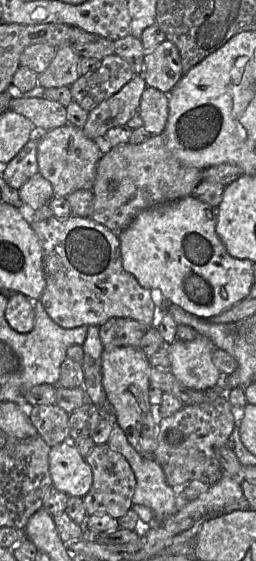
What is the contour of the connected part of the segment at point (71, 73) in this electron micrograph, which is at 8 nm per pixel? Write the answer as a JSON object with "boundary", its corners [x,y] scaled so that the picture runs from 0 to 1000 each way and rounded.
{"boundary":[[[277,77],[223,86],[215,100],[188,121],[148,134],[148,153],[172,159],[281,152],[309,137],[309,109]]]}

